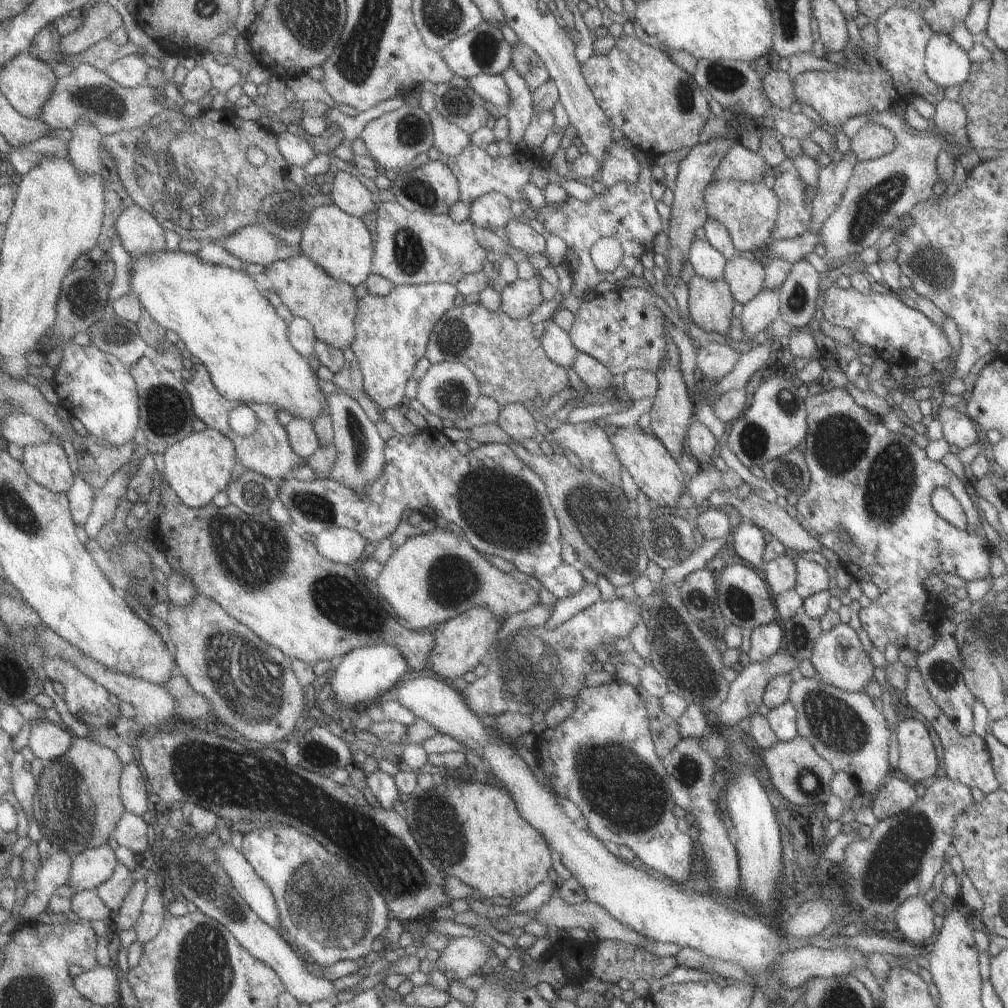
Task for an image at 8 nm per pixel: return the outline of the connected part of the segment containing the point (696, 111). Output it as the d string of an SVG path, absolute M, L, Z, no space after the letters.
M623 32L620 37L616 38L614 48L605 55L592 55L586 63L581 66L582 76L588 83L590 90L594 93L598 106L607 114L608 120L612 126L617 126L622 132L624 132L626 138L630 139L638 151L648 154L651 158L657 158L666 152L677 151L681 148L693 147L699 142L699 134L702 125L713 116L709 109L708 101L709 98L706 96L706 92L700 88L699 84L694 80L693 73L682 70L673 58L670 58L668 53L655 49L650 45L644 44L635 34L627 35Z

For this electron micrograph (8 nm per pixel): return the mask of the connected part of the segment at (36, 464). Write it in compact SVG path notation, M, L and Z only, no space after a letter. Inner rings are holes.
M56 441L27 446L22 461L36 482L54 492L68 493L76 484L70 458Z

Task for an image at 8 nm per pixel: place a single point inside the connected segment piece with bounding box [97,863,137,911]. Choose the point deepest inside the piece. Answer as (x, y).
(115, 892)

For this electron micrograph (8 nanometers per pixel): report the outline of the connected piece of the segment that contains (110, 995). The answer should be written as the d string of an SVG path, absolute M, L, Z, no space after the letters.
M98 965L75 978L75 985L83 995L96 1004L118 1006L122 1000L120 978L112 966Z

